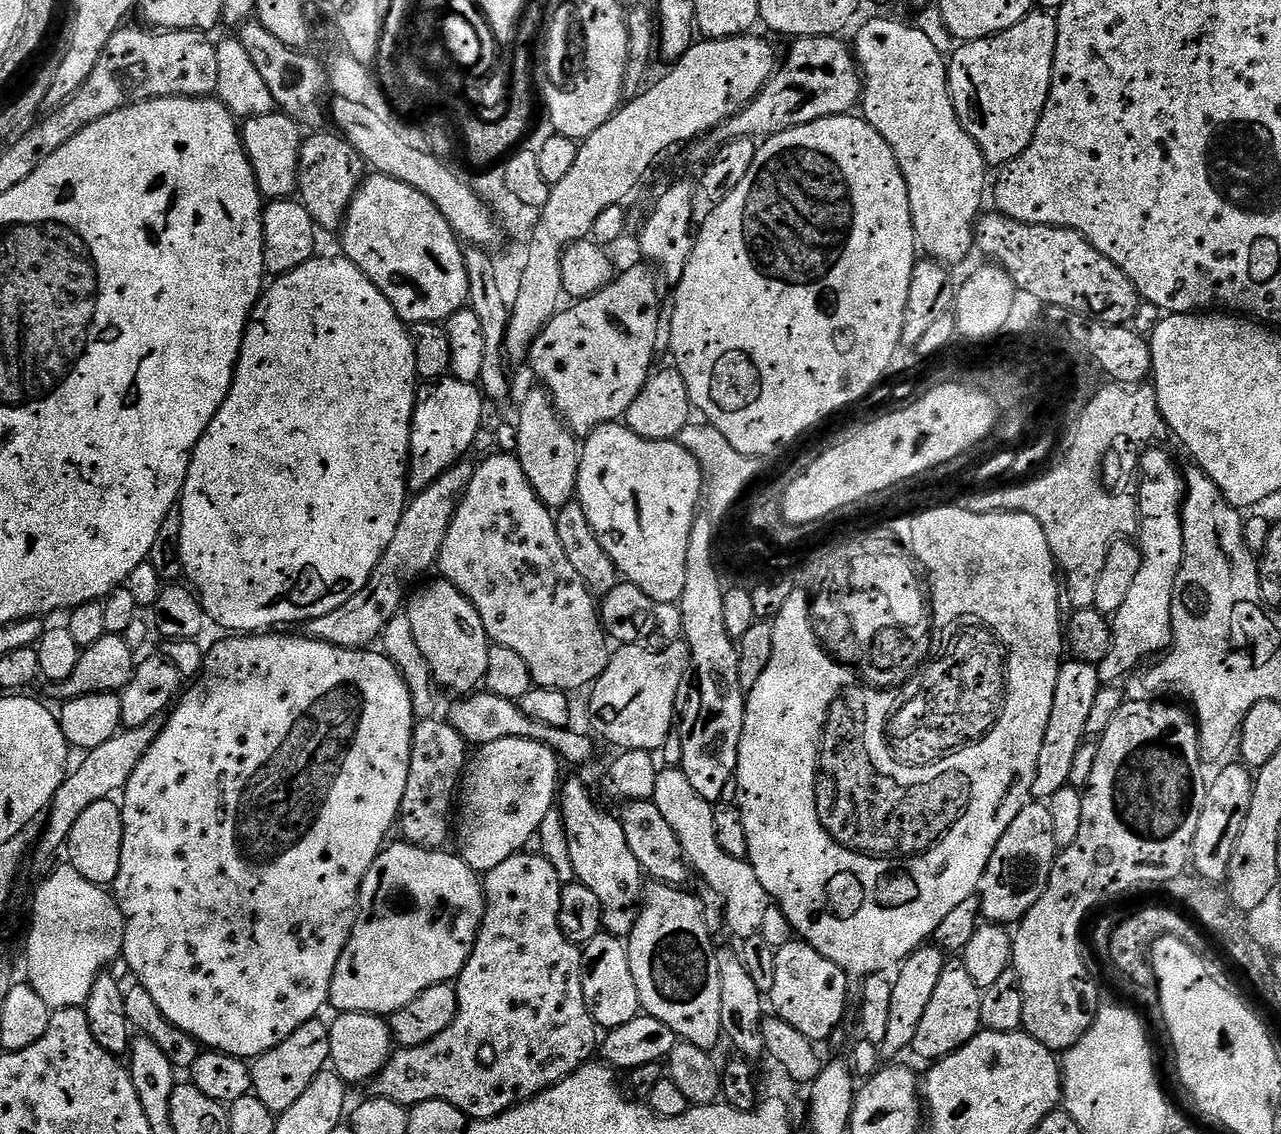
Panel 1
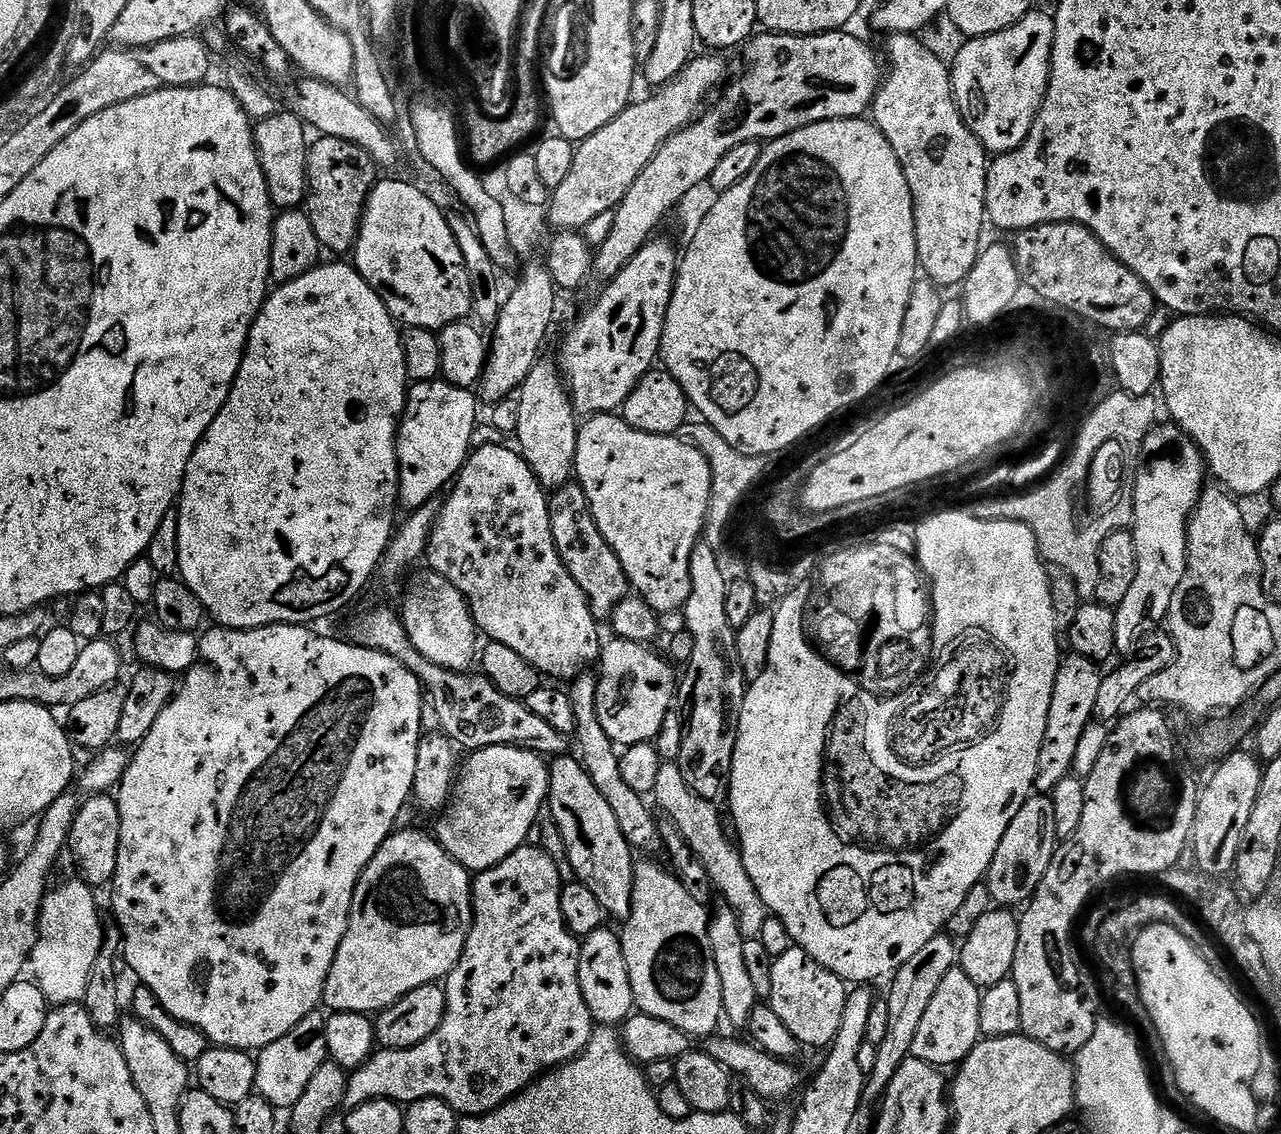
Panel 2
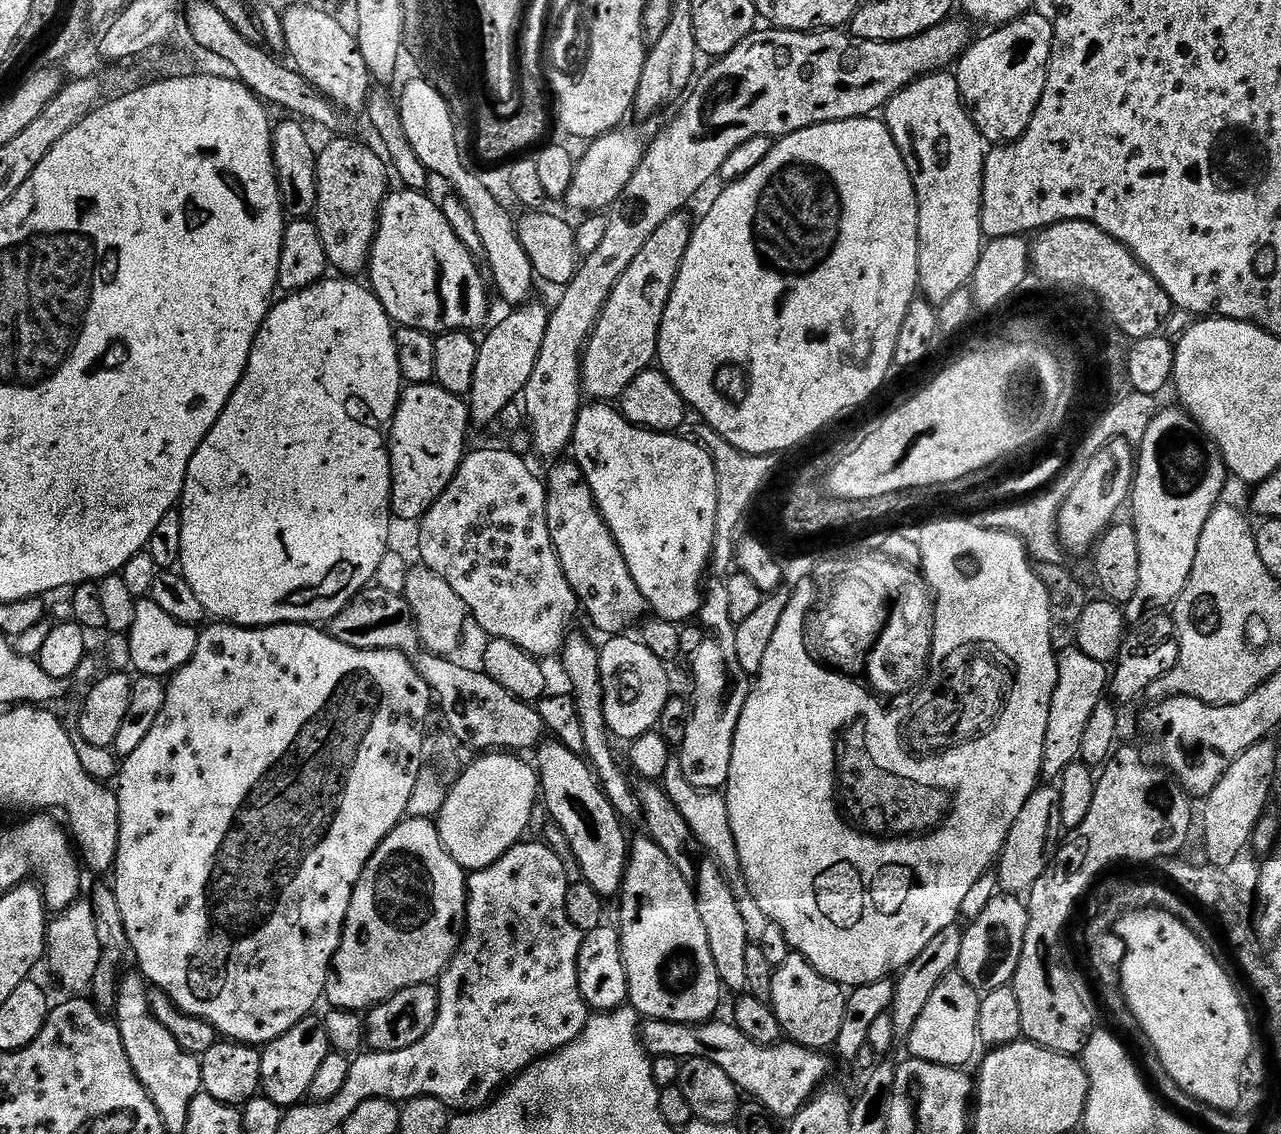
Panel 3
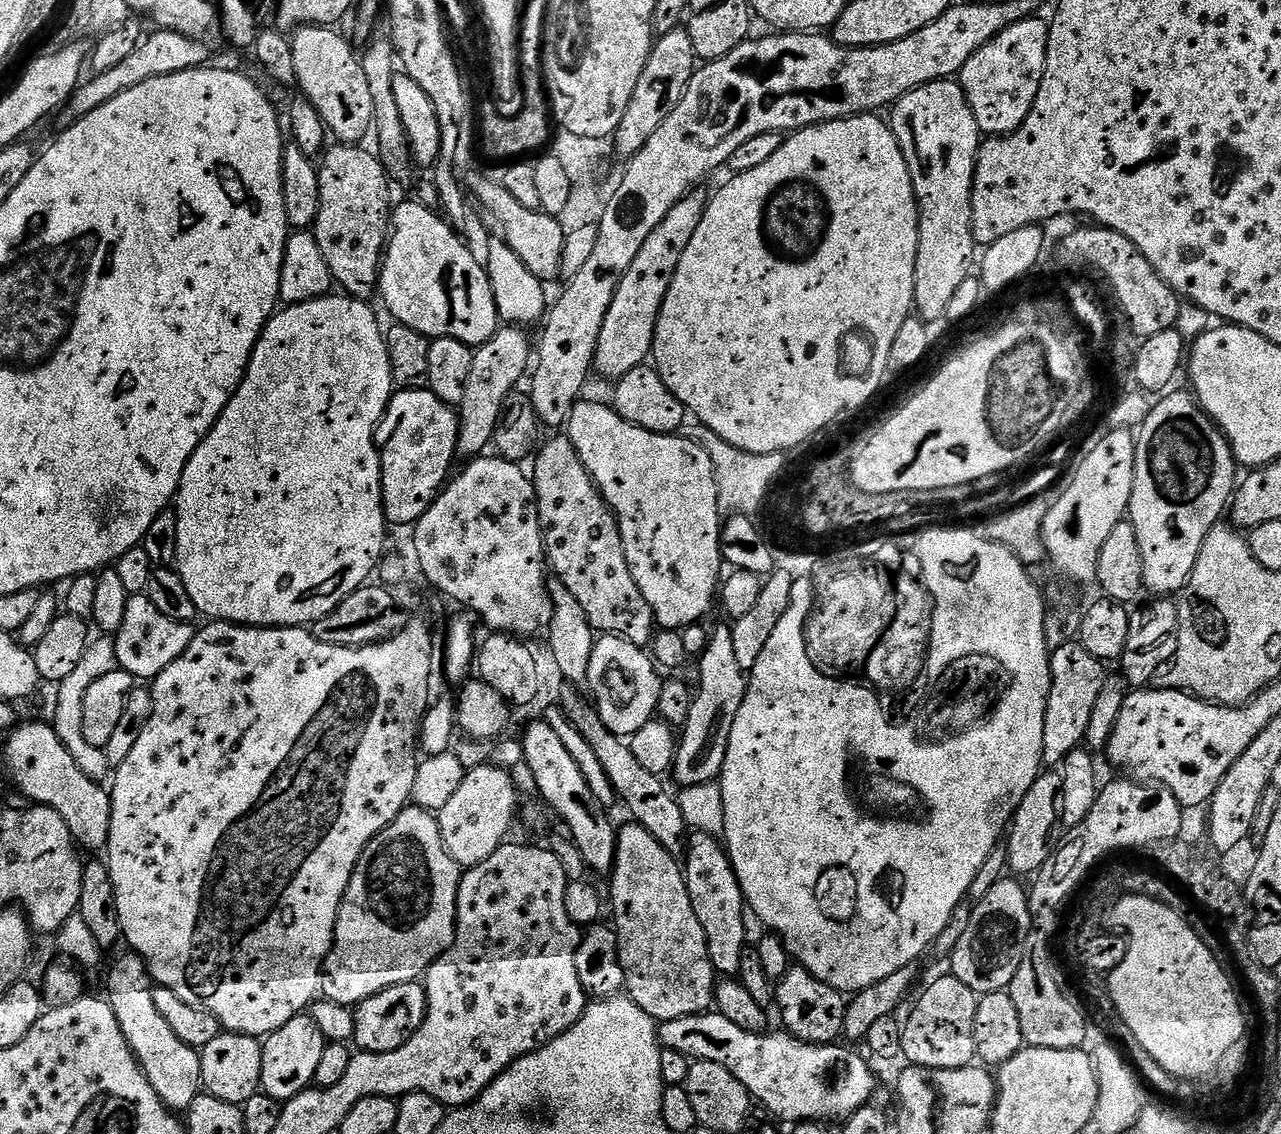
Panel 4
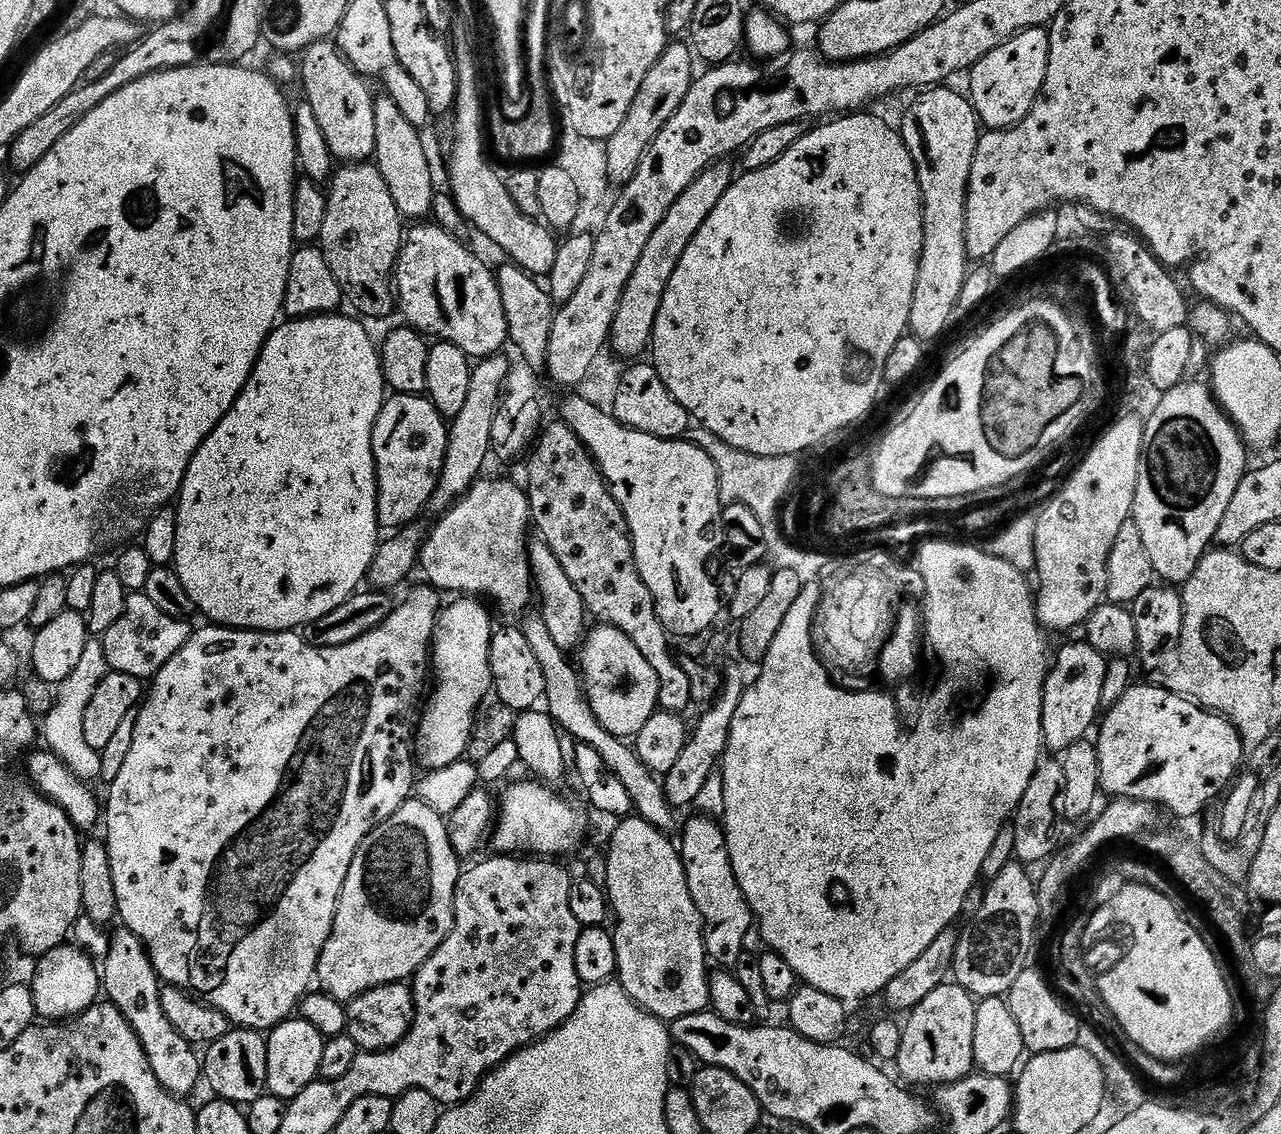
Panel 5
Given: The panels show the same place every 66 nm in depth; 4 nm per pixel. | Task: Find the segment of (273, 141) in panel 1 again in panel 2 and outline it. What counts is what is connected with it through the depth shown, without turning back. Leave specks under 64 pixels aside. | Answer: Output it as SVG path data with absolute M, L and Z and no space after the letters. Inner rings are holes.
M277 110L255 125L254 135L256 151L260 154L260 165L266 174L266 186L270 190L273 205L280 210L299 209L308 198L309 129L293 112Z

